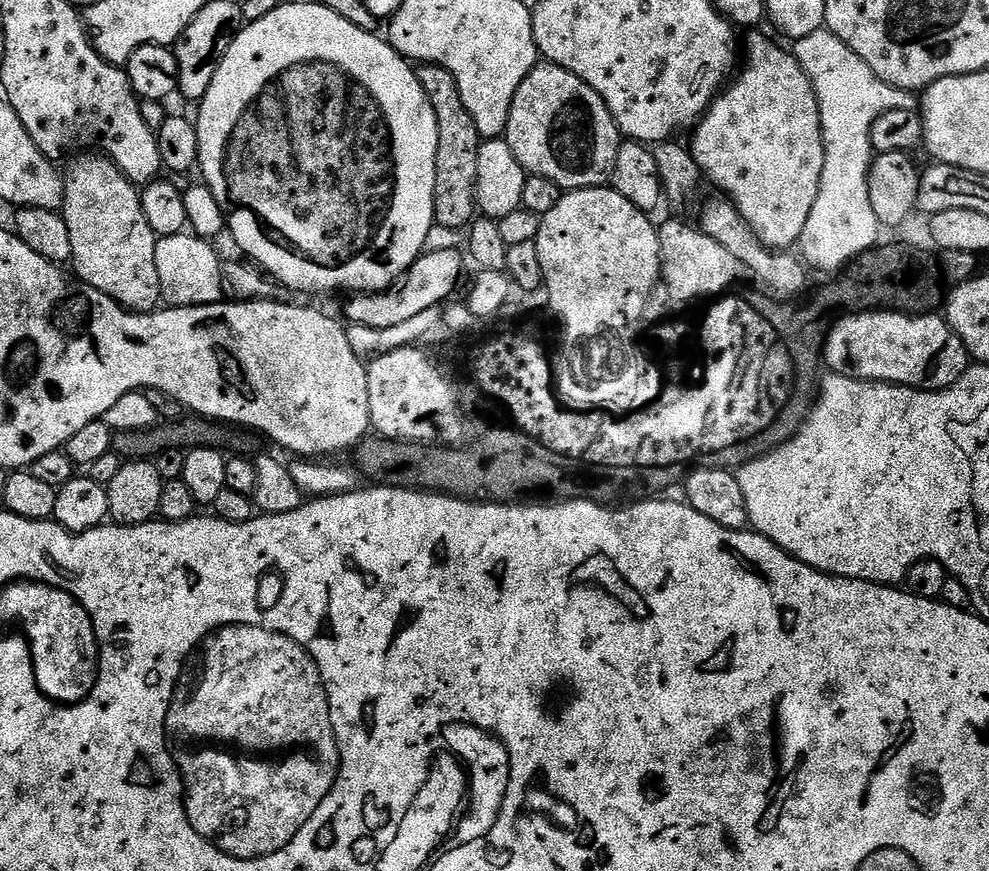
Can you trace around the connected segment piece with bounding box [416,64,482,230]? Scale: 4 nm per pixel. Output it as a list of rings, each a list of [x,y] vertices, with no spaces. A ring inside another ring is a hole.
[[[420,64],[416,68],[416,77],[434,110],[434,118],[438,122],[438,154],[436,155],[436,173],[434,174],[434,214],[435,223],[464,230],[477,219],[476,191],[478,190],[478,150],[482,137],[478,126],[474,126],[474,118],[470,118],[470,110],[466,110],[466,102],[462,102],[462,94],[458,90],[458,82],[454,82],[454,74],[437,64]]]

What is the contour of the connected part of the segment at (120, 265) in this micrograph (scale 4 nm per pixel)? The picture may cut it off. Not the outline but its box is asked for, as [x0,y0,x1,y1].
[62,154,162,312]

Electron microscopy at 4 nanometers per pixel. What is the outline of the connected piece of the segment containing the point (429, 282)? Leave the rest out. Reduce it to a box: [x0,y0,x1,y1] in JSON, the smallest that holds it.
[343,246,464,330]

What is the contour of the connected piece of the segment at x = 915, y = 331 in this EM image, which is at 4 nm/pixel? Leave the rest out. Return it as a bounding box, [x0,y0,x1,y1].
[822,310,970,392]

